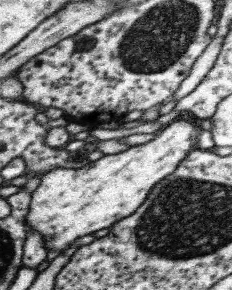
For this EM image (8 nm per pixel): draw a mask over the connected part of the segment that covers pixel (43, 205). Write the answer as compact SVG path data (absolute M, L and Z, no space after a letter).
M178 117L164 125L155 133L155 137L152 140L144 144L130 146L118 153L103 155L95 161L82 165L82 167L56 167L52 171L39 175L40 182L30 194L30 203L24 216L25 231L34 229L42 237L46 252L61 252L74 239L94 233L98 229L106 229L119 219L128 217L142 204L154 185L172 173L174 168L180 164L186 154L192 149L195 140L190 138L198 131L197 122L197 120L188 121Z

